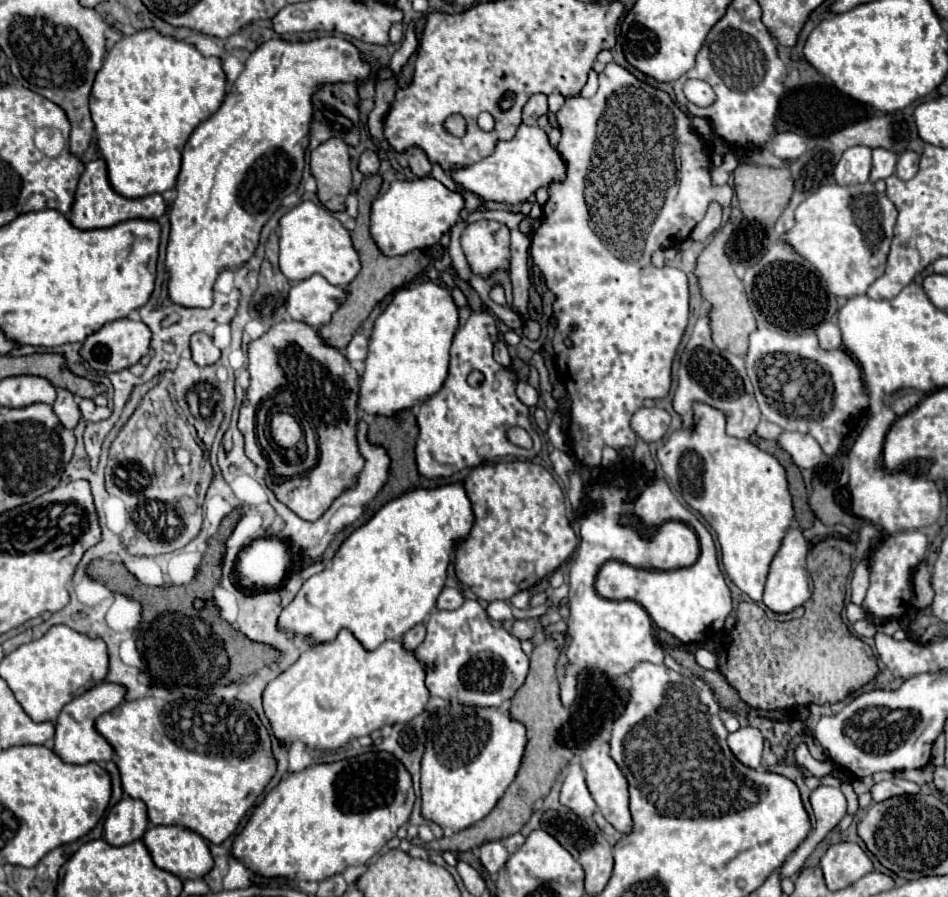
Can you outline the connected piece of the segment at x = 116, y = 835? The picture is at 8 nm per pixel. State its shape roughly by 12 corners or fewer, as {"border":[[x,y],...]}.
{"border":[[122,797],[104,821],[104,841],[120,847],[142,839],[146,805]]}

